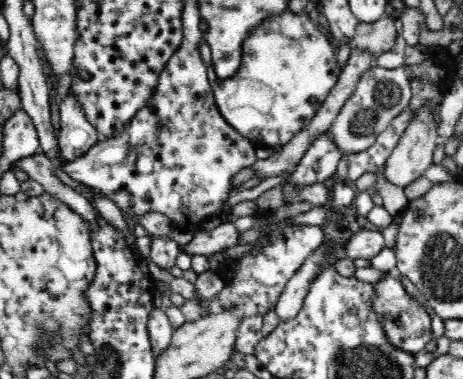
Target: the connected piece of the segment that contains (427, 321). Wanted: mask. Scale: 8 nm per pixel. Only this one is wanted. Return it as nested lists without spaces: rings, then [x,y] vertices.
[[[388,272],[387,277],[375,283],[375,298],[373,298],[373,308],[375,313],[381,316],[381,327],[385,331],[385,337],[395,347],[409,354],[421,352],[433,339],[431,318],[423,304],[416,300],[411,294],[404,290],[404,286],[399,279],[399,273]]]

